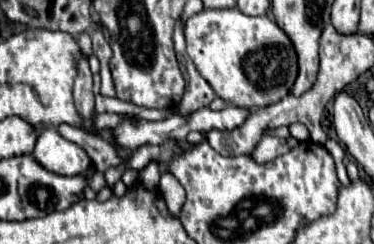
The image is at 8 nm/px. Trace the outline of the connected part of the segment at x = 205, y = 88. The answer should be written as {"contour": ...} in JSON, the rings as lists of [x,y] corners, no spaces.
{"contour":[[[177,19],[177,23],[175,23],[175,53],[177,53],[177,61],[179,61],[179,67],[181,67],[181,73],[183,73],[187,85],[185,85],[185,95],[183,95],[183,99],[175,111],[181,117],[187,117],[187,113],[195,113],[195,109],[209,107],[209,103],[215,99],[215,91],[199,75],[193,61],[187,57],[183,31],[185,31],[185,25],[181,23],[181,19]]]}

